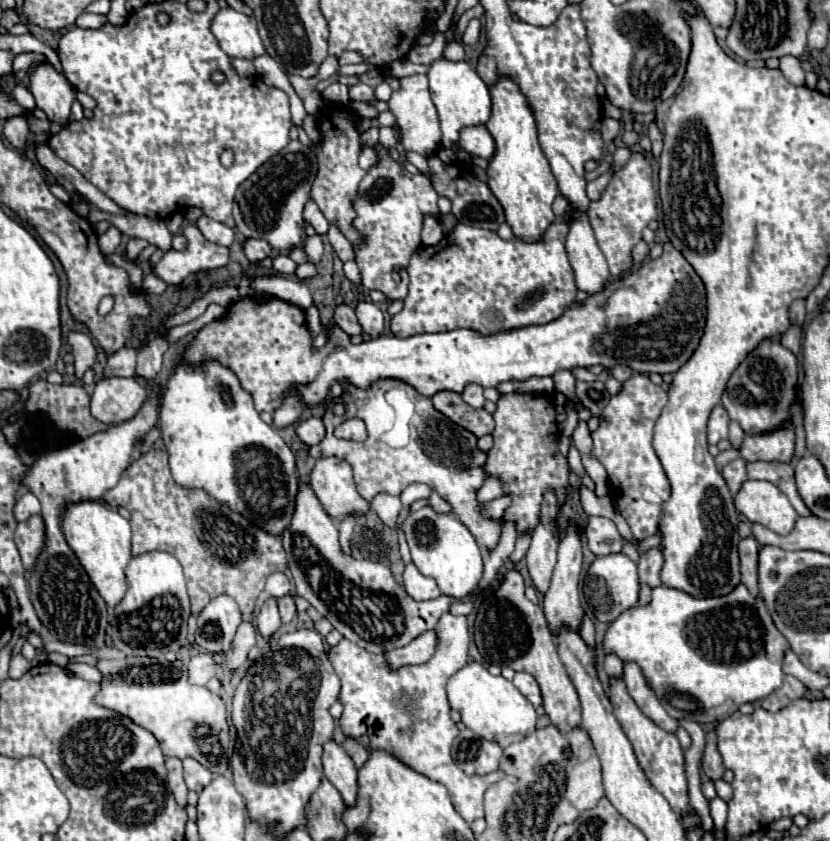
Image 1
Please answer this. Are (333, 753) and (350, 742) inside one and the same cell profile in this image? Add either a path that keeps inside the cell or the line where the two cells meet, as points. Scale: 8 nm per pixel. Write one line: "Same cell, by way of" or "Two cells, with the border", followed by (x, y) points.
Two cells, with the border (342, 745), (343, 749), (345, 749), (345, 751), (347, 751), (347, 753), (351, 756), (351, 759), (353, 759), (355, 765), (358, 768)

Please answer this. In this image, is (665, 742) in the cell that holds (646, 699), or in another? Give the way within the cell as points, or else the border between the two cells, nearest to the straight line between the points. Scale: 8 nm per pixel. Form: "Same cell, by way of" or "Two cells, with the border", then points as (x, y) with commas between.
Two cells, with the border (622, 677), (627, 684), (627, 691), (637, 704), (637, 707), (659, 727), (675, 734)

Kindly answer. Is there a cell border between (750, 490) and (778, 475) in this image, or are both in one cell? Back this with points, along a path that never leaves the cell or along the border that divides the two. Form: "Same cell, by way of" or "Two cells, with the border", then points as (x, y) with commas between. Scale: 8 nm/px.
Two cells, with the border (748, 480), (770, 481), (773, 485), (776, 485), (789, 498), (798, 516)

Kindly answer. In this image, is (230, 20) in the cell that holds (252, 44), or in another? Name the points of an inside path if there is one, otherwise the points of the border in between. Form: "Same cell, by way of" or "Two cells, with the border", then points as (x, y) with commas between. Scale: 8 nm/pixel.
Same cell, by way of (238, 32)

